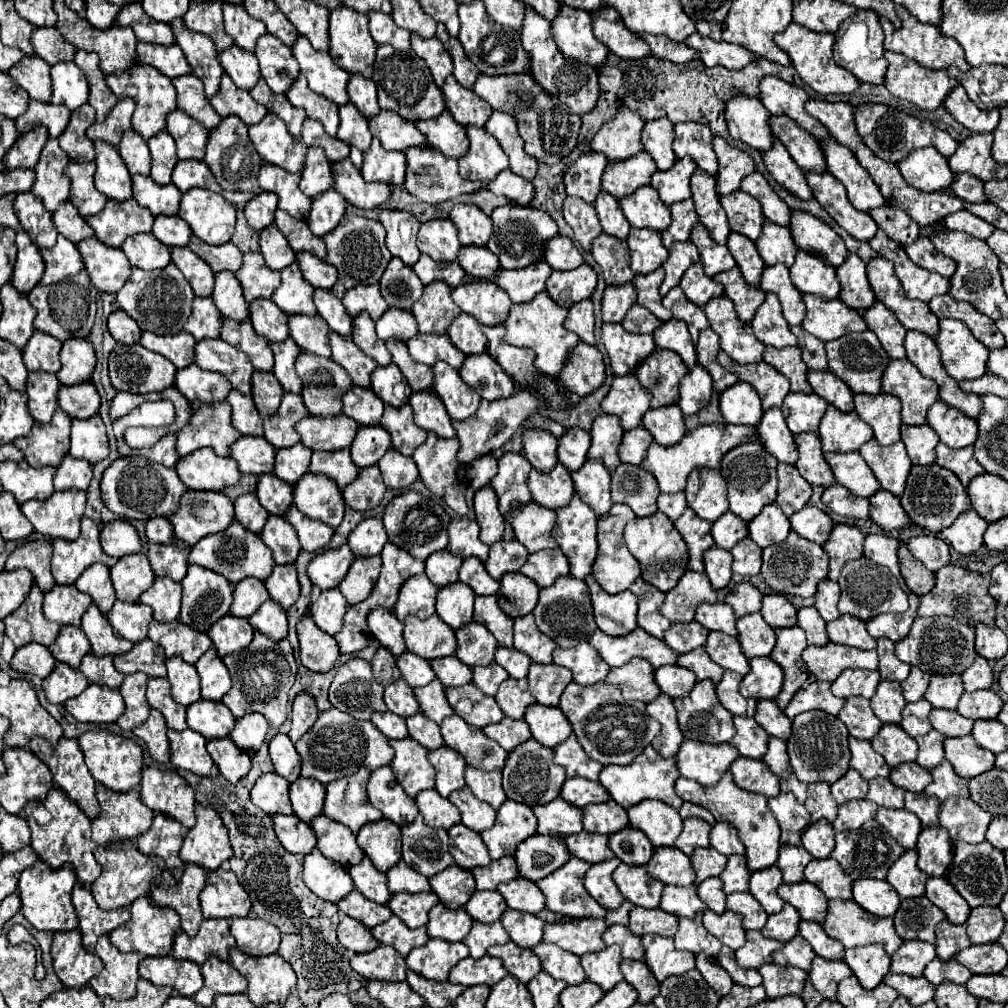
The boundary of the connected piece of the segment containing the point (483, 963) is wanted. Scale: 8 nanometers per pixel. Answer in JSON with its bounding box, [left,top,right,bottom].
[449,955,507,987]

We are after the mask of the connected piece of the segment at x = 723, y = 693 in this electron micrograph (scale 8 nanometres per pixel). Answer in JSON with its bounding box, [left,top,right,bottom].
[717,671,755,717]

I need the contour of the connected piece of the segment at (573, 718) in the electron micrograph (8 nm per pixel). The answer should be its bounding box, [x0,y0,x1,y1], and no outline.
[559,683,659,765]

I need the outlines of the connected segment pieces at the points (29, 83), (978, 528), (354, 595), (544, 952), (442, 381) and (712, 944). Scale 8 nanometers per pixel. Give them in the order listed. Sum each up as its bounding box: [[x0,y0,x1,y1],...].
[[9,55,51,103],[939,509,987,555],[339,557,381,605],[533,943,585,985],[433,361,479,419],[675,913,721,957]]

